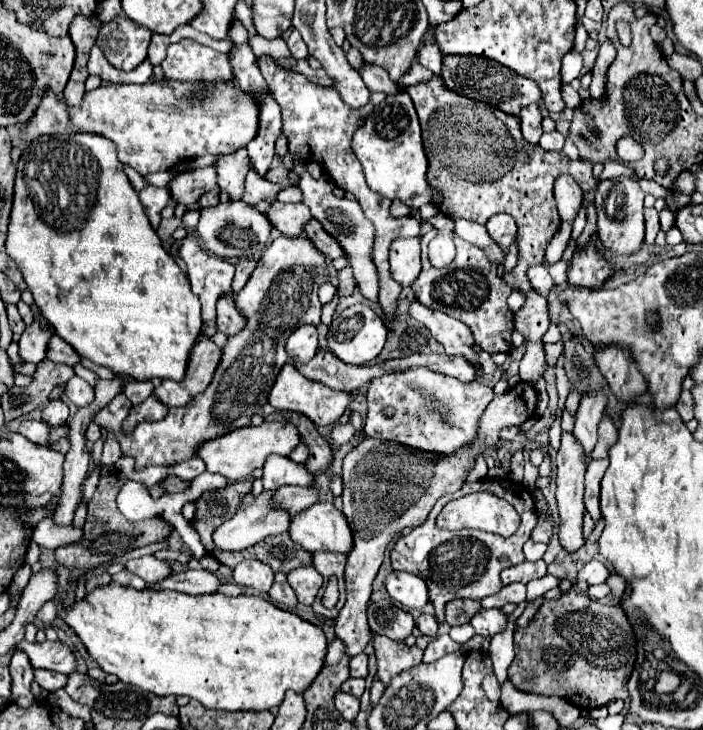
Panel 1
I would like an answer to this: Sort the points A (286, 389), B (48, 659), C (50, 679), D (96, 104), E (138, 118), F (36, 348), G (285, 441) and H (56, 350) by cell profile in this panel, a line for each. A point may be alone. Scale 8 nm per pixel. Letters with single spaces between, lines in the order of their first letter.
A
B
C
D E
F
G
H

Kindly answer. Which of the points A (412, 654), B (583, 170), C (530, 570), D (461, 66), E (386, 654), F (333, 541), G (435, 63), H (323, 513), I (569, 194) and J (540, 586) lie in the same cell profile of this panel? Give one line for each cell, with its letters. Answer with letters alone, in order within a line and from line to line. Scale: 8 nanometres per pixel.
A E
B
C
D
F H
G
I
J

